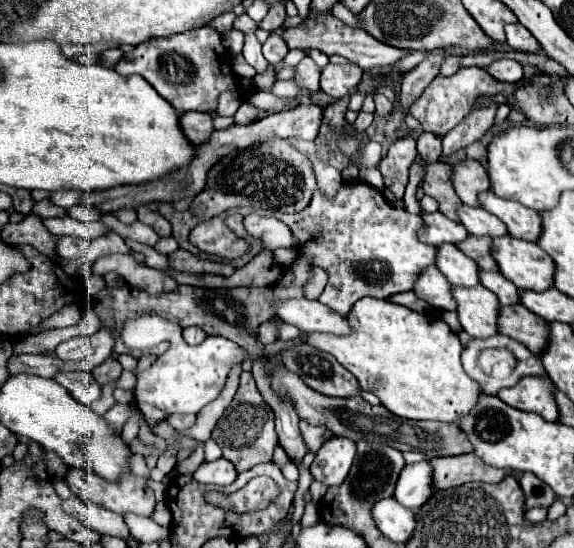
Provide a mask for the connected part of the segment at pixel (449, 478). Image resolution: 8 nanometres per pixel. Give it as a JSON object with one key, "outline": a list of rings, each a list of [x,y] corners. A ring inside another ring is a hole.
{"outline":[[[456,455],[456,457],[436,457],[428,459],[432,465],[432,487],[436,491],[458,487],[468,481],[482,481],[482,483],[496,483],[510,475],[512,471],[500,471],[496,467],[488,467],[476,455]]]}

